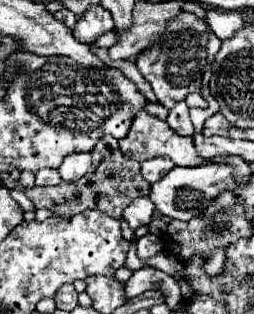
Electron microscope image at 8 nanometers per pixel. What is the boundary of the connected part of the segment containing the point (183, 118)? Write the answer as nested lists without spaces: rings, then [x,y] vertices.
[[[186,102],[176,104],[176,106],[170,110],[166,122],[168,122],[178,134],[182,134],[182,136],[194,136],[194,132],[196,132],[194,126],[192,126],[192,122],[190,122],[190,116],[188,116],[188,106],[186,106]]]

